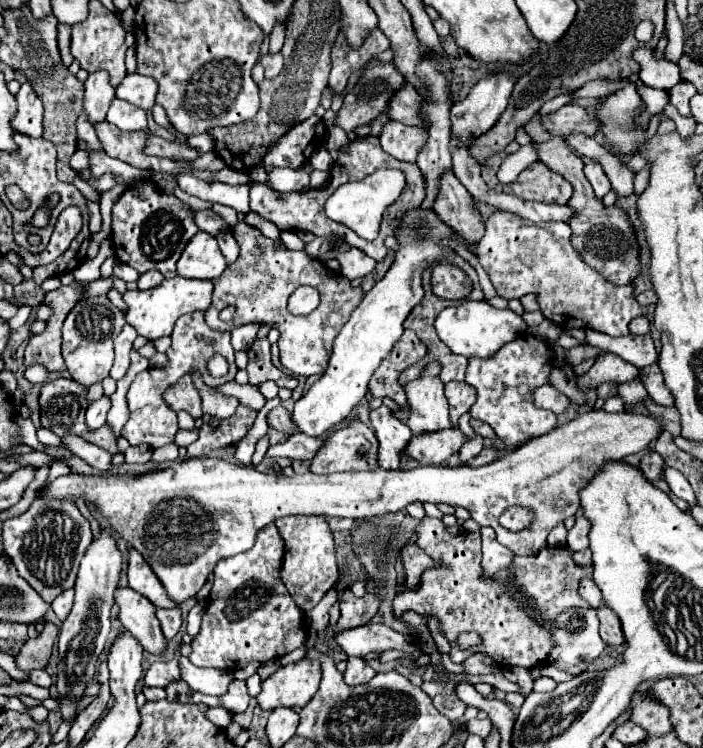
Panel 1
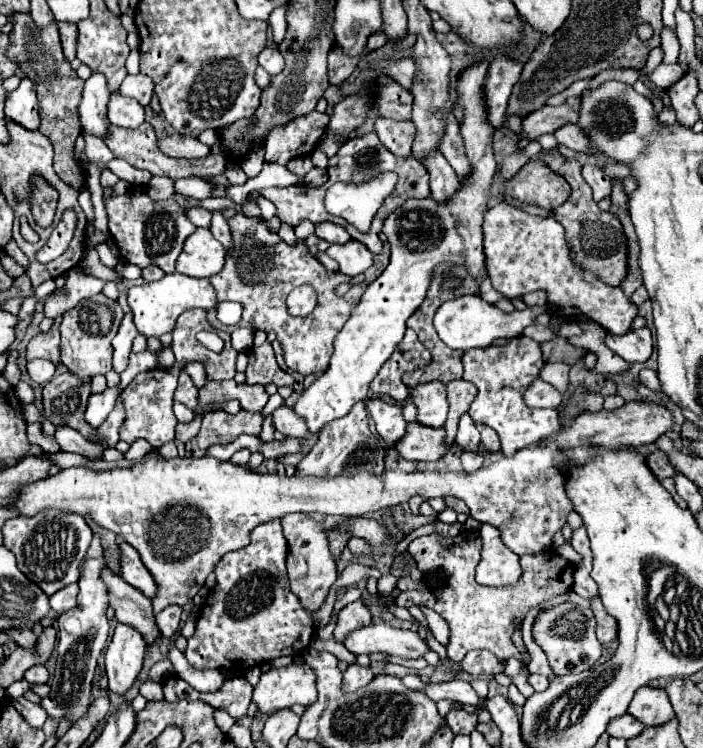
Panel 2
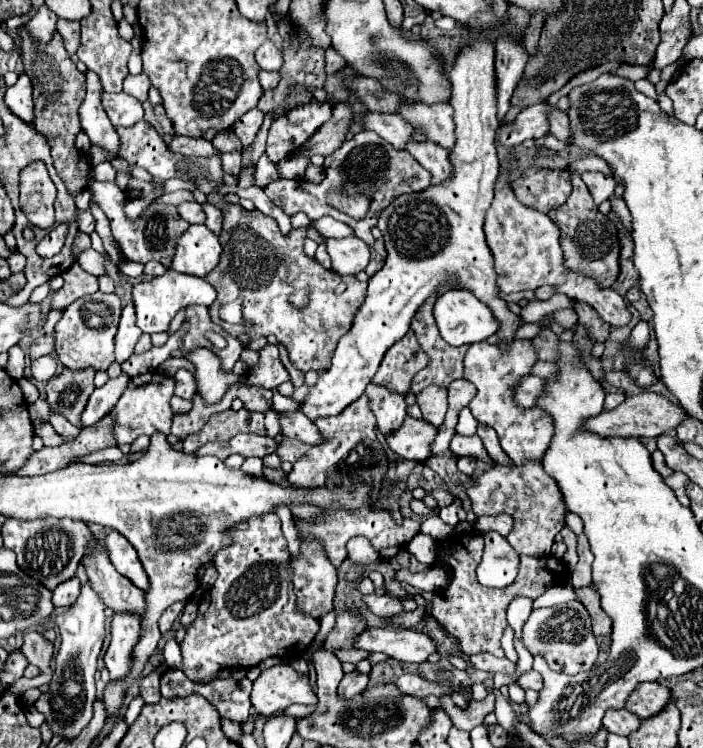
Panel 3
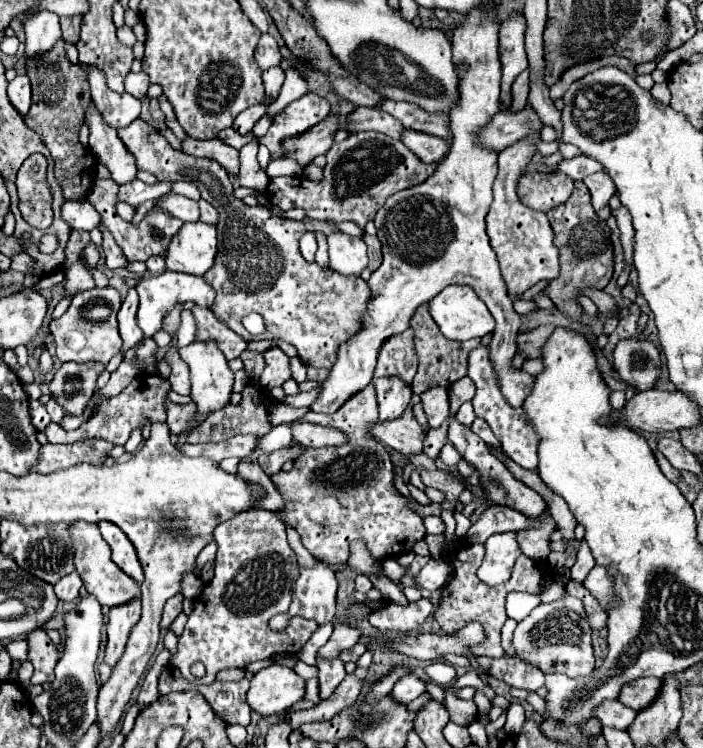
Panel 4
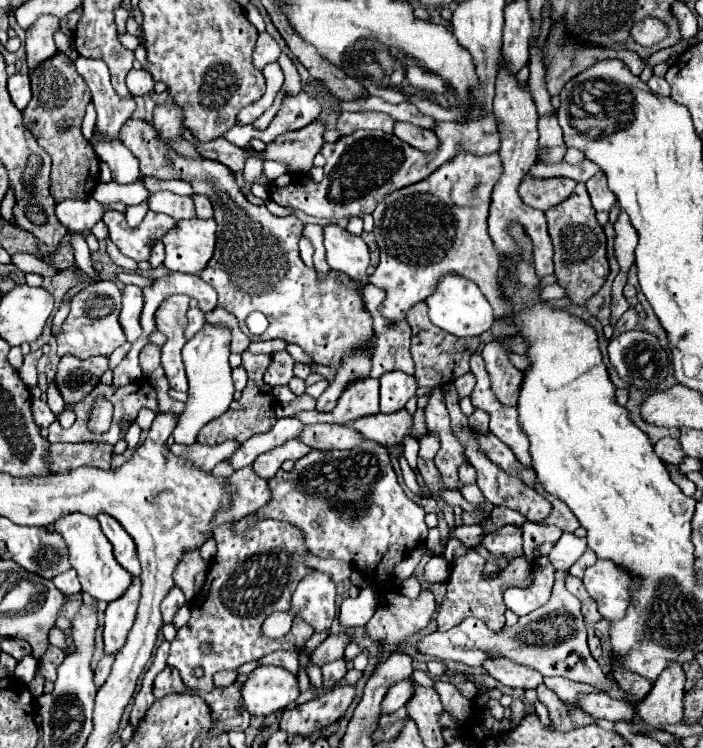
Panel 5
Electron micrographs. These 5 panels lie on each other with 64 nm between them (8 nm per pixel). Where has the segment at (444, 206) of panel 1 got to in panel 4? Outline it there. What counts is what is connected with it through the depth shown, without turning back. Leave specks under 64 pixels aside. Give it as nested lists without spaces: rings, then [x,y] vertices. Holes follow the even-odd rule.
[[[406,128],[402,132],[402,142],[406,148],[410,148],[424,164],[442,164],[442,160],[448,154],[448,144],[446,140],[440,140],[436,136],[428,136],[416,130]]]

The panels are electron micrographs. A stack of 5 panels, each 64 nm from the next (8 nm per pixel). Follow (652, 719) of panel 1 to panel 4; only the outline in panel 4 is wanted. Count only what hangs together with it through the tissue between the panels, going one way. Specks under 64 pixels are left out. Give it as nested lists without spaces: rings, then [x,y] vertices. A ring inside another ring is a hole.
[[[640,678],[632,684],[626,684],[620,692],[620,702],[632,710],[642,710],[646,704],[654,702],[654,696],[658,696],[658,688],[662,688],[662,680],[658,678]]]

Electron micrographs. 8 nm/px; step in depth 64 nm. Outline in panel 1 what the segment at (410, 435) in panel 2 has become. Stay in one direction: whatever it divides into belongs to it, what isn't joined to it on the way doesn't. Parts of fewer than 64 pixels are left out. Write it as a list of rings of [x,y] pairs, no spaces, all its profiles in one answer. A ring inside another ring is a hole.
[[[456,428],[412,436],[410,444],[406,446],[406,454],[422,464],[442,464],[452,454],[456,454],[462,444],[466,444],[466,436]]]

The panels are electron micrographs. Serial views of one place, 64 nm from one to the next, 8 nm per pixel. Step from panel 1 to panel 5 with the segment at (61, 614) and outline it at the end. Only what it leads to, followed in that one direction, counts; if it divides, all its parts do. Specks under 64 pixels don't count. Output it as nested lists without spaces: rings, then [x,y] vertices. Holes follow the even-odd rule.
[[[74,570],[62,572],[54,578],[54,586],[64,592],[64,596],[74,596],[80,592],[80,582],[78,582],[78,574]]]

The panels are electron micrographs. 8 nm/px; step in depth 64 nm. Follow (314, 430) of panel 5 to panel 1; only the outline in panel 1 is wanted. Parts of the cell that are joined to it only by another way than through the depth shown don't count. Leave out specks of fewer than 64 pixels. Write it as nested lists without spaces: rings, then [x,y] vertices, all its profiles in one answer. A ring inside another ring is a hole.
[[[276,406],[274,410],[270,410],[268,412],[268,426],[270,428],[276,428],[276,430],[280,430],[280,432],[286,432],[286,434],[290,434],[290,432],[296,432],[294,428],[294,422],[292,422],[292,418],[290,418],[290,414],[282,408],[282,406]]]

